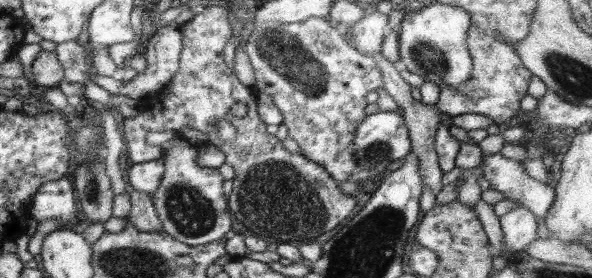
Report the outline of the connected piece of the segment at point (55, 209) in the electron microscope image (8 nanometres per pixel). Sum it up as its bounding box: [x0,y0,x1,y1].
[30,176,79,225]

